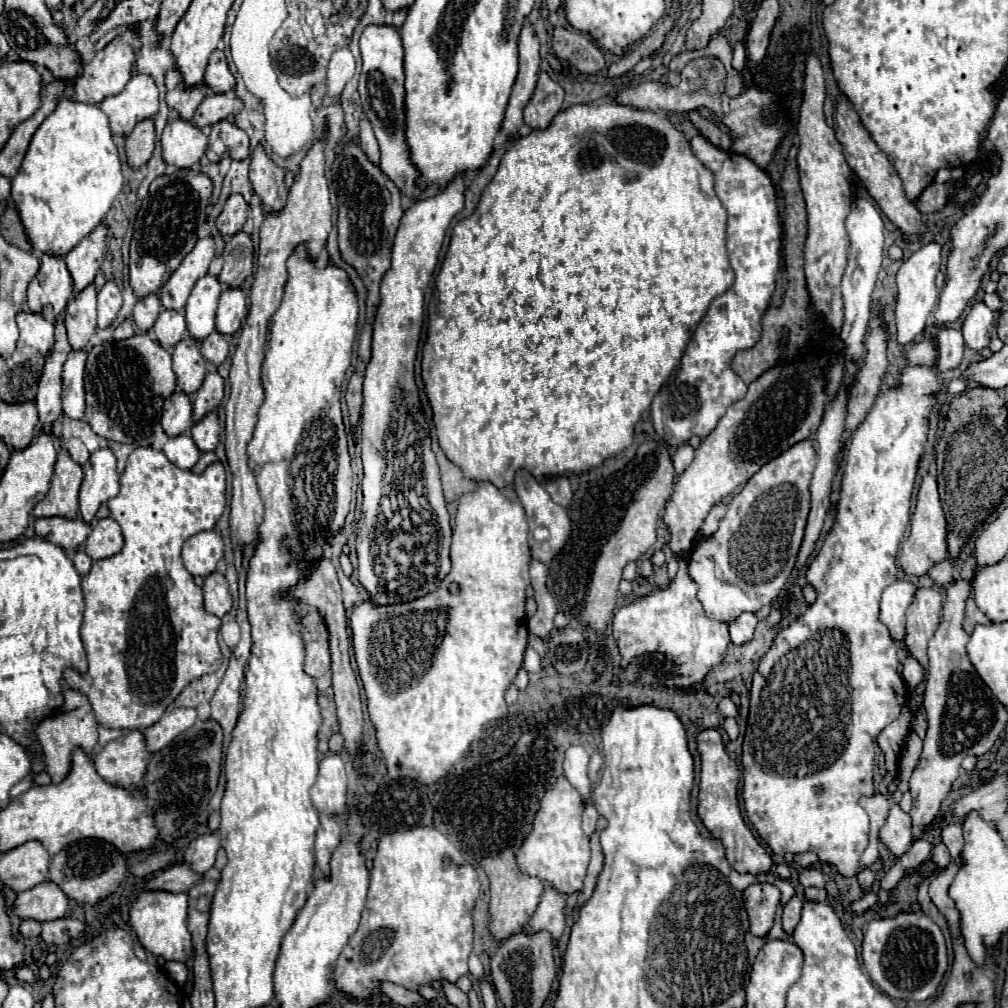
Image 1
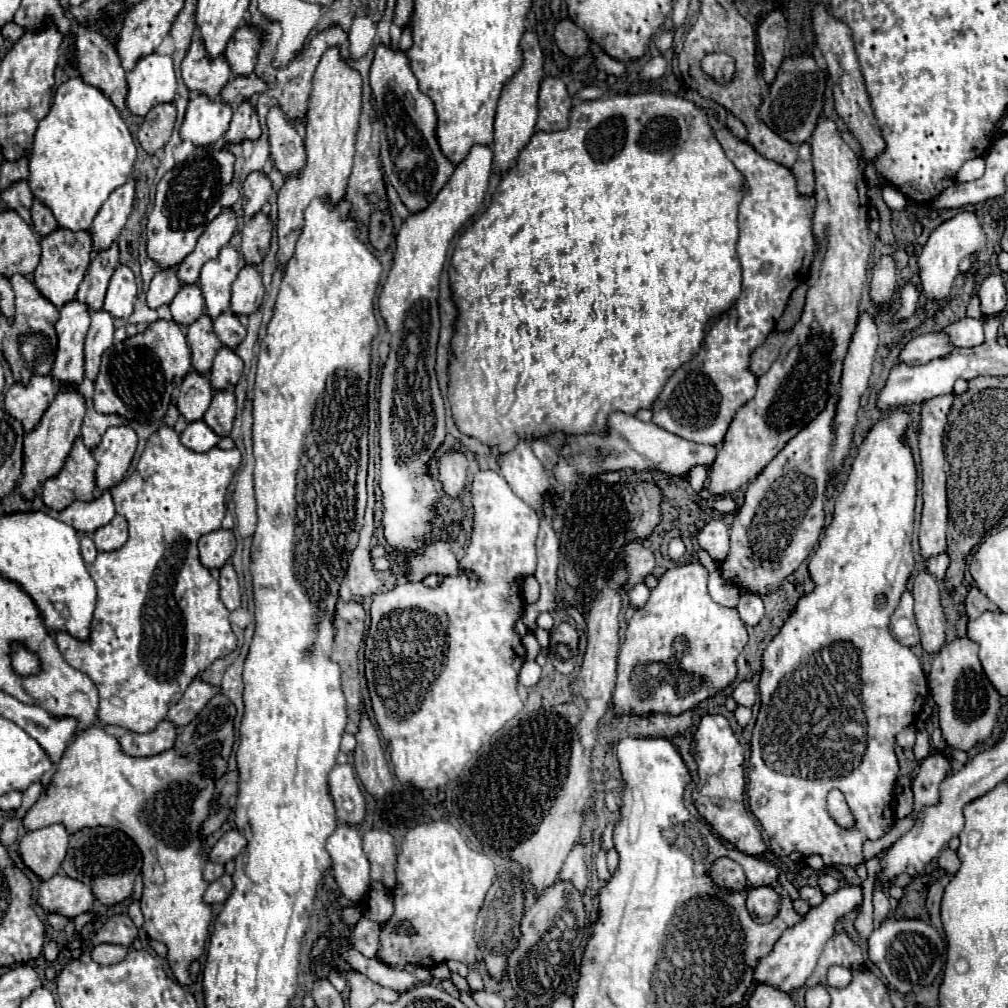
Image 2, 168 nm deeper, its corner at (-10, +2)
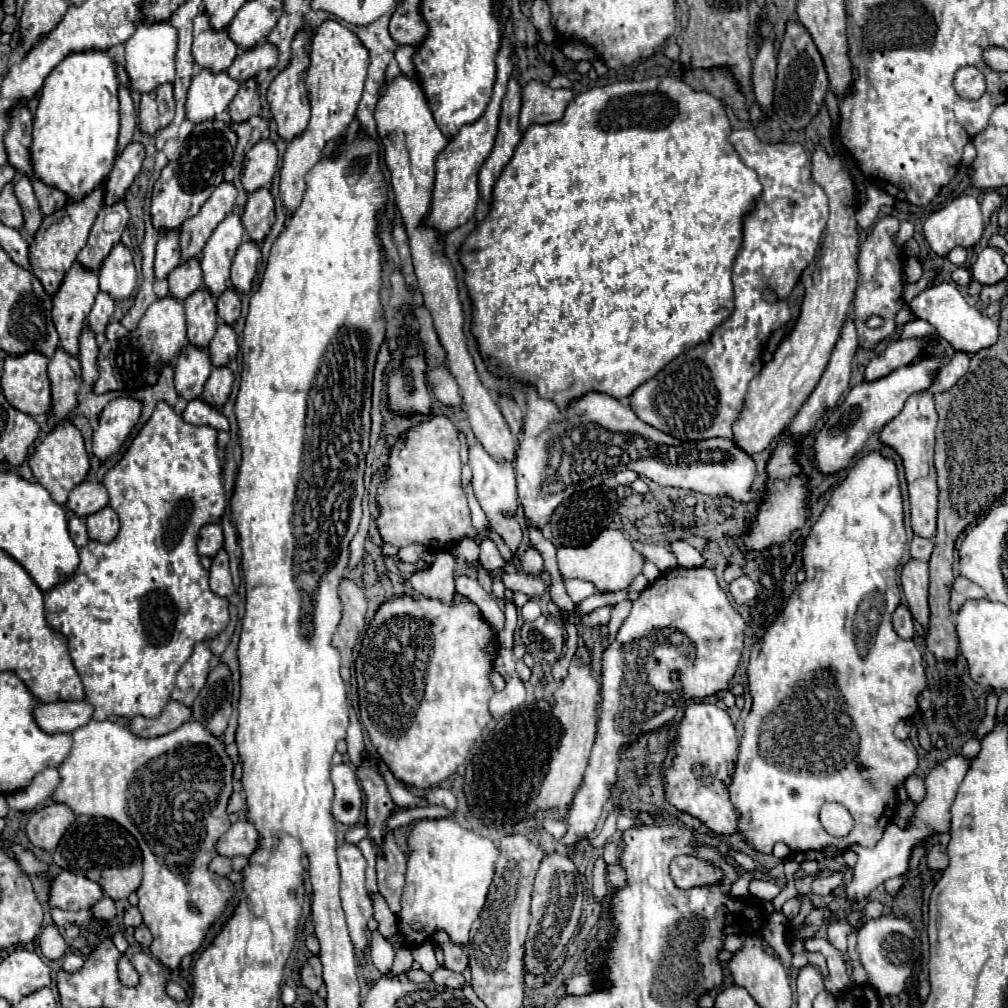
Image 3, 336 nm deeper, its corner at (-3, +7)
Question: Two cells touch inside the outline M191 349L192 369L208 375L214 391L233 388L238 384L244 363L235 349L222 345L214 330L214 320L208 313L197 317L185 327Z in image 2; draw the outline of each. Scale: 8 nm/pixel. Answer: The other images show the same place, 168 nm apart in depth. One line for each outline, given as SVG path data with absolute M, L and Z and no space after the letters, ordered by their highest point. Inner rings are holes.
M208 313L202 314L186 326L185 331L191 349L192 369L208 375L215 355L222 348L214 330L214 320Z
M222 345L213 359L213 365L208 373L214 391L233 388L238 384L243 373L244 363L237 356L235 349Z

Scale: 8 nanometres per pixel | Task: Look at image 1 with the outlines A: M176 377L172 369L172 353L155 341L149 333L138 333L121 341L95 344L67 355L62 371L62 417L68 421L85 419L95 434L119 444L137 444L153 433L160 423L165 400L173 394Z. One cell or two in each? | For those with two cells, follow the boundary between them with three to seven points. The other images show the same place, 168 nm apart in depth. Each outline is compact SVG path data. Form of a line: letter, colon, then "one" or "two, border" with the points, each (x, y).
A: two, border (88, 349), (83, 369), (84, 418)

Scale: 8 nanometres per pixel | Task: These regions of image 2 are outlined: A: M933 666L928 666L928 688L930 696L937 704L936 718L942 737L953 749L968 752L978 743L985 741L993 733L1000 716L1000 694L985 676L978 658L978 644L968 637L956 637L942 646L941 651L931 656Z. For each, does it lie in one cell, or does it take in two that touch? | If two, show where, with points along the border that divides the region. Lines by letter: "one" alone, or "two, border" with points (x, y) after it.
A: one

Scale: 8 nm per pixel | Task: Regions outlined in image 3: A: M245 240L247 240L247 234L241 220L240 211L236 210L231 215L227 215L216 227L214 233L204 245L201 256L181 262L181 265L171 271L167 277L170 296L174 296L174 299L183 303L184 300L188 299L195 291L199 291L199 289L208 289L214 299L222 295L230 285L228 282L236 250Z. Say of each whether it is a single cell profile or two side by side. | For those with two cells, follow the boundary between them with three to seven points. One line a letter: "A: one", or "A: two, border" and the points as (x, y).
A: two, border (199, 257), (198, 261), (204, 288)

